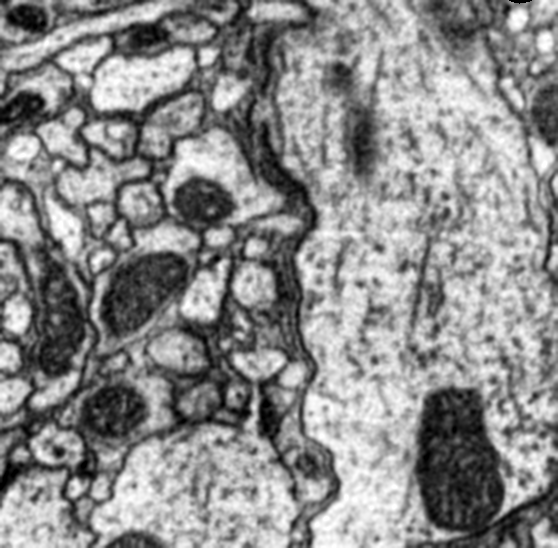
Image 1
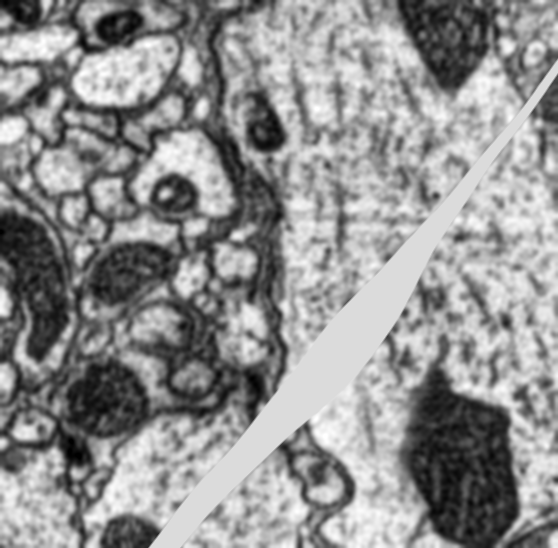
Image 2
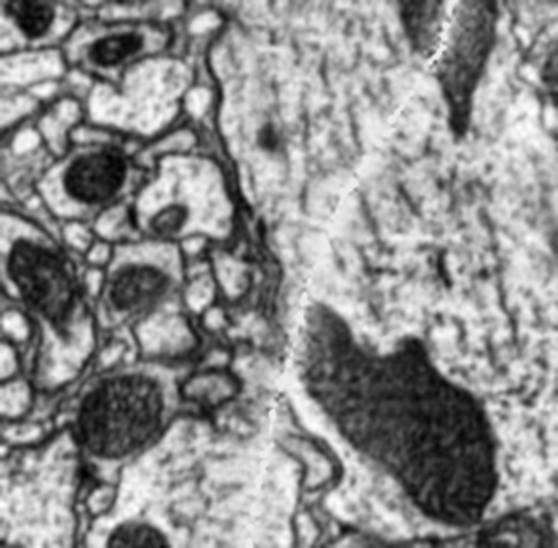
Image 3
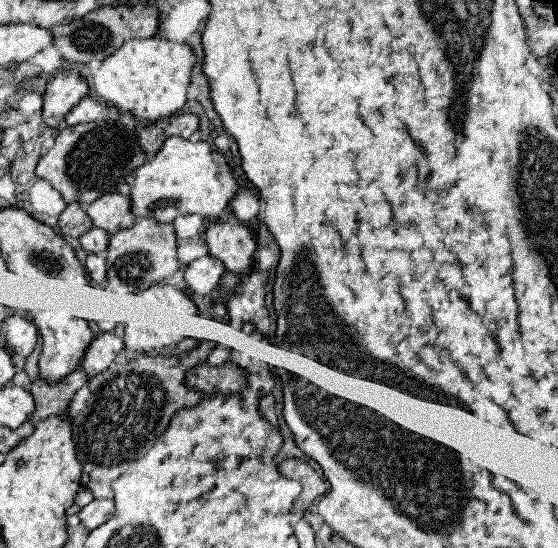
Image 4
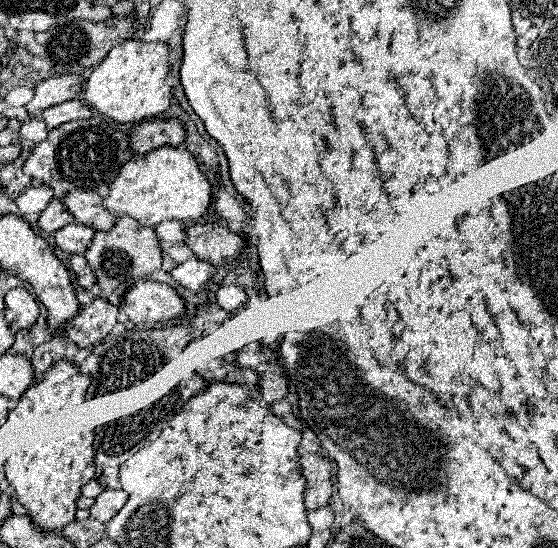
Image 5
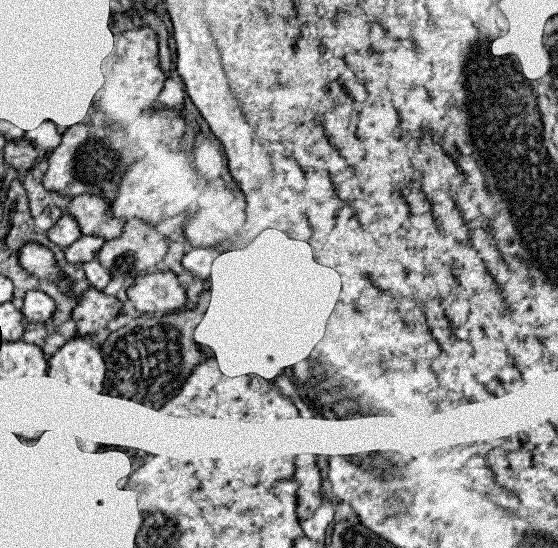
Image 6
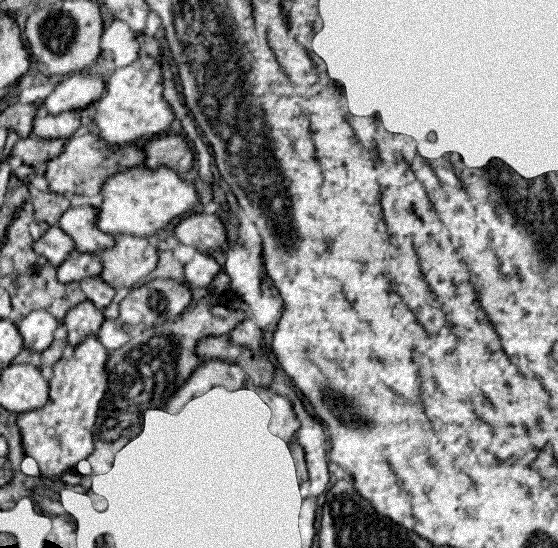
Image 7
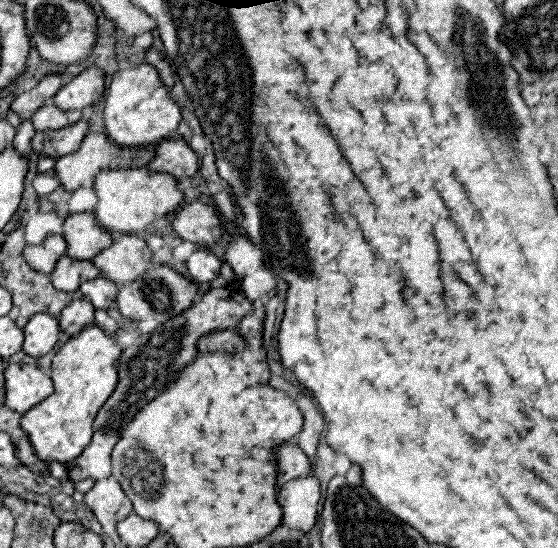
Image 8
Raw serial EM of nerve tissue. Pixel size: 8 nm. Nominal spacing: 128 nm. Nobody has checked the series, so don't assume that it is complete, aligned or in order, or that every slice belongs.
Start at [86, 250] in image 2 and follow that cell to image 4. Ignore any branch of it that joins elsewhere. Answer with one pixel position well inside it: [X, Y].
[97, 266]

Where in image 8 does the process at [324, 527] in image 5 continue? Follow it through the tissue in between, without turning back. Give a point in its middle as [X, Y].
[314, 423]

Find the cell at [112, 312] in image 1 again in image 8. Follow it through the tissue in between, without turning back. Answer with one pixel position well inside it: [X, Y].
[126, 260]

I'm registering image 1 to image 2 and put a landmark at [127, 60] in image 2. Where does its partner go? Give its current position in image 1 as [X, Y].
[142, 72]

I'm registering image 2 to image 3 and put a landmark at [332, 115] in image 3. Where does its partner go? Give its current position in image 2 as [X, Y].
[322, 97]

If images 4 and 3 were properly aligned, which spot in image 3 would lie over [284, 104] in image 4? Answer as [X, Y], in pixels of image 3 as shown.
[275, 128]

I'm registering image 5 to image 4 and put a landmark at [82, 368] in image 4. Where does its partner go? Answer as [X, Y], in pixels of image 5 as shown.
[81, 340]

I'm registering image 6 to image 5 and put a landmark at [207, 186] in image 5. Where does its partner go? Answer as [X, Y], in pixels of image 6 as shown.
[202, 170]

